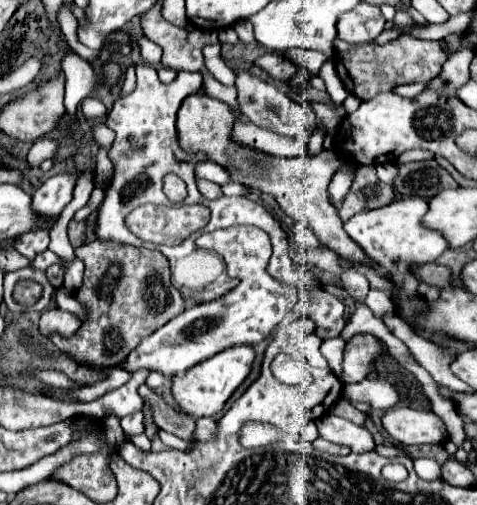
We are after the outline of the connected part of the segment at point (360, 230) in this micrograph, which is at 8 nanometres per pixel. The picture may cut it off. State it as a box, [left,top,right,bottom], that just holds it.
[344,197,448,275]

